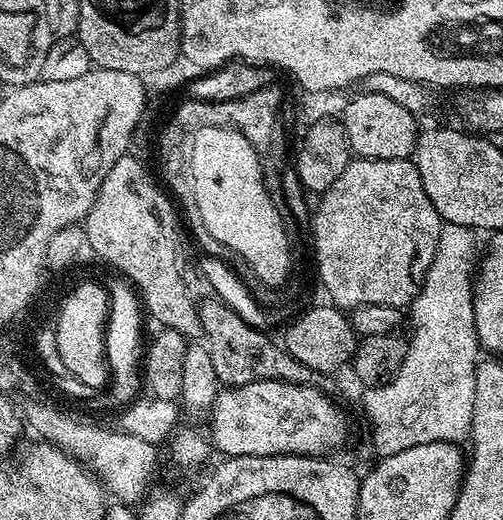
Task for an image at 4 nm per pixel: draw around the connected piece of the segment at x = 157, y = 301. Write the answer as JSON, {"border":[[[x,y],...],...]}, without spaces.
{"border":[[[117,158],[102,180],[96,202],[82,225],[92,245],[92,254],[121,270],[120,274],[134,287],[147,317],[152,317],[157,327],[178,332],[186,340],[200,340],[204,337],[200,308],[176,263],[176,241],[180,238],[176,231],[178,214],[173,199],[161,190],[138,159]]]}

